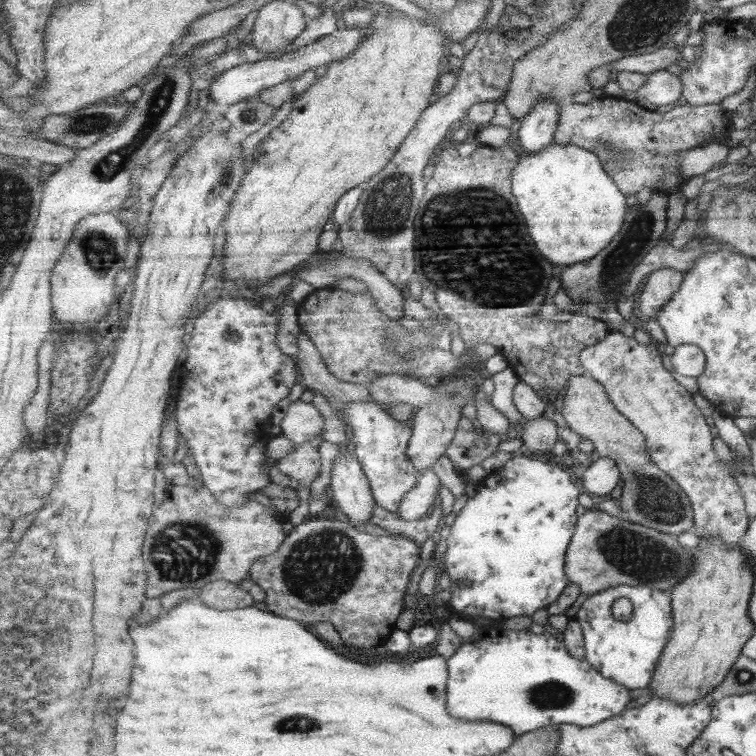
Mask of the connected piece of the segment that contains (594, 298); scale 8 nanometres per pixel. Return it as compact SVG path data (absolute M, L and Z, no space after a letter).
M662 190L653 191L650 200L644 205L636 204L628 208L618 234L614 236L610 246L606 246L594 258L568 266L560 274L560 284L571 298L581 298L596 306L617 306L623 286L629 281L630 275L637 264L642 262L644 255L656 246L666 230L666 211L668 196Z

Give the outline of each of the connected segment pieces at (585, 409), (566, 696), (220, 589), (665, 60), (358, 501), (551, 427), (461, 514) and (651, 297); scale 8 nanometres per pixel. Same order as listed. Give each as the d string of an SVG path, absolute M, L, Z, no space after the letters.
M579 374L568 378L568 385L562 392L564 395L563 406L560 411L566 419L571 430L577 432L582 439L587 438L592 442L598 456L609 456L615 460L615 466L620 471L620 478L624 482L620 504L624 520L647 526L648 528L671 534L677 537L682 532L693 529L693 508L686 493L680 485L656 464L651 461L646 450L644 435L612 404L605 389L591 376Z
M502 628L480 629L475 635L461 638L460 648L449 660L449 709L460 720L484 720L508 726L516 737L549 725L570 724L582 728L595 726L620 714L630 698L626 688L604 678L585 659L574 659L566 646L550 633Z
M225 580L206 585L202 589L200 600L212 608L218 608L218 610L237 610L256 604L252 594L242 588L240 583Z
M667 45L660 47L654 52L626 56L611 62L609 65L612 70L617 70L618 72L637 72L648 76L652 72L664 70L667 66L672 66L676 60L682 58L679 47Z
M345 447L342 448L340 456L337 458L331 488L333 499L339 503L339 509L356 524L374 529L371 520L373 520L375 508L377 508L377 498L374 496L373 486L356 453L347 451Z
M541 416L519 426L523 445L534 452L548 452L557 441L556 423Z
M526 456L512 457L510 460L500 467L498 470L493 471L476 484L476 494L474 497L468 498L466 505L457 512L454 519L454 526L449 528L444 537L448 542L447 551L447 571L452 575L452 582L454 582L453 596L450 600L450 606L453 616L460 616L461 618L470 618L481 616L482 618L491 618L494 620L504 620L513 617L528 615L532 616L537 610L547 609L548 606L555 602L563 590L570 584L568 577L565 573L565 556L566 549L570 544L573 532L577 523L576 506L578 506L578 495L580 492L574 485L574 482L564 470L560 470L560 467L551 462L543 462L536 459L530 459Z
M658 268L651 272L640 296L640 310L649 318L657 318L663 306L678 292L683 273L673 268Z

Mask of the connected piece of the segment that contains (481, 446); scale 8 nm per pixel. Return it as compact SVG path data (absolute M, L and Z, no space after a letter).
M458 427L447 455L454 461L457 468L468 470L498 451L496 447L504 438L504 436L479 429L466 431Z

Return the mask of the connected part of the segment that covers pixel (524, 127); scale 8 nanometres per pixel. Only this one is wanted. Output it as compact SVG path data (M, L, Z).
M545 98L520 121L518 140L520 140L520 146L525 148L528 154L540 152L554 143L560 108L561 105L556 101Z

